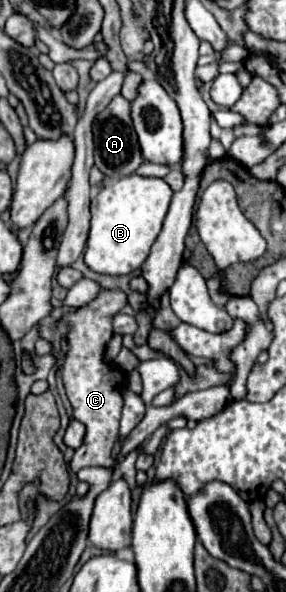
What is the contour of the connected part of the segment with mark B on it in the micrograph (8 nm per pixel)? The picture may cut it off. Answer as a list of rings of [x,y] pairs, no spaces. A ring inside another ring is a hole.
[[[140,175],[122,177],[112,185],[106,185],[92,203],[90,233],[84,253],[84,263],[102,275],[130,275],[146,261],[152,243],[156,241],[162,221],[168,213],[172,199],[170,185],[164,179],[148,179]]]

